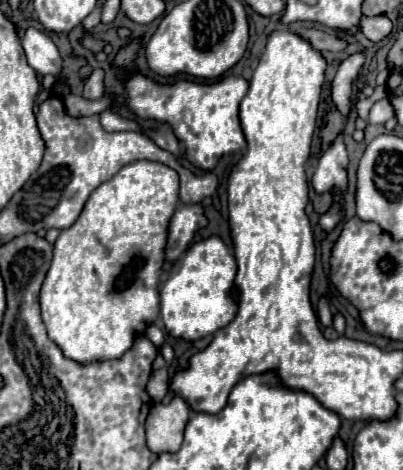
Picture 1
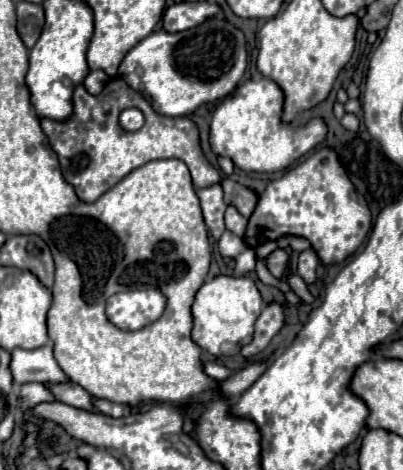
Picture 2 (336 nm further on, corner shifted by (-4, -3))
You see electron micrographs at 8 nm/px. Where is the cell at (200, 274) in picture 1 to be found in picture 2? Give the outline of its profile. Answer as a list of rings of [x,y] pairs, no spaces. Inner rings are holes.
[[[218,274],[210,280],[206,280],[194,298],[192,304],[192,340],[206,352],[220,356],[224,344],[242,346],[244,342],[252,340],[254,332],[254,320],[262,310],[262,298],[260,292],[250,276],[226,276]]]

